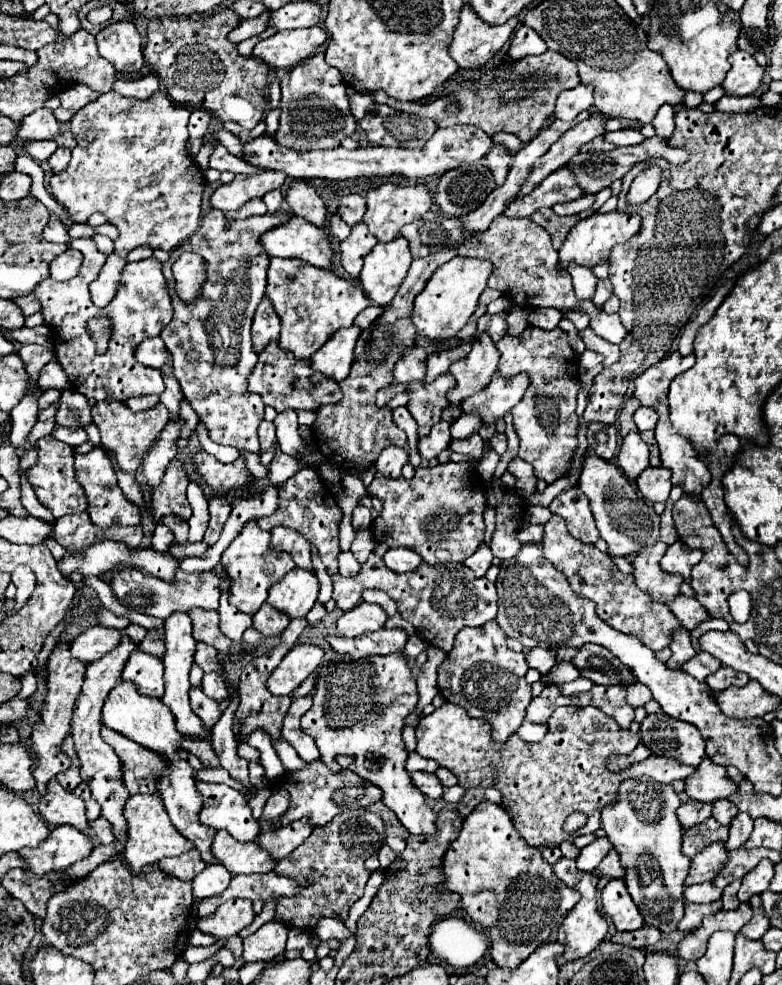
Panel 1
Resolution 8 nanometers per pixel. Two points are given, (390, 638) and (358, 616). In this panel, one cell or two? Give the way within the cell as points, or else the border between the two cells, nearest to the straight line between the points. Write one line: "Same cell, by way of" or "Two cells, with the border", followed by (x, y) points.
Two cells, with the border (335, 635), (339, 637), (351, 638), (362, 634), (367, 634), (368, 632), (378, 631), (379, 629), (383, 628)

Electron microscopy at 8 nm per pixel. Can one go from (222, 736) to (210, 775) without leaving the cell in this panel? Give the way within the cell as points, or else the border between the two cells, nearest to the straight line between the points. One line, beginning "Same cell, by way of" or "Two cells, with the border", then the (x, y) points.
Two cells, with the border (220, 766), (224, 767), (233, 779), (237, 779), (237, 781), (244, 783), (246, 786), (249, 785)

